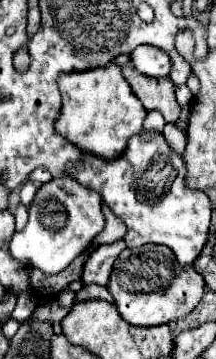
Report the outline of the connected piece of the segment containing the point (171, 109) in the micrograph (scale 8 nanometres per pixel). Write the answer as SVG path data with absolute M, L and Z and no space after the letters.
M124 65L122 71L124 71L124 77L130 83L134 95L142 101L146 111L158 109L168 123L174 123L178 119L180 105L176 103L176 97L174 97L176 87L174 87L172 79L168 79L168 77L154 79L154 77L142 75L142 73L134 71L132 65Z

